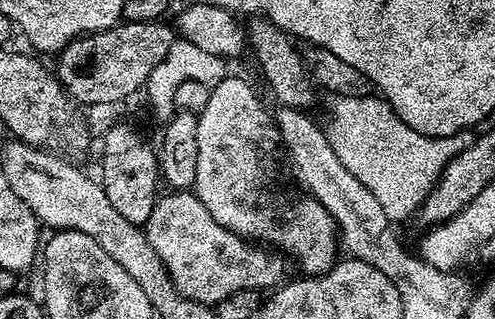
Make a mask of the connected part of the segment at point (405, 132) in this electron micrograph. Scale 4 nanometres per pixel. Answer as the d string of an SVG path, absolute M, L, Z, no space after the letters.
M367 95L363 98L360 97L335 97L331 96L330 100L330 118L327 121L324 121L324 130L327 135L328 143L331 144L332 150L335 151L336 156L340 159L341 163L344 163L344 167L348 169L360 180L361 183L364 183L365 187L368 187L369 191L375 195L376 199L380 201L382 207L384 207L384 212L387 218L391 223L398 223L398 221L406 221L410 216L417 214L421 210L424 199L432 191L432 187L437 183L438 177L444 171L444 167L453 157L457 155L460 151L464 151L471 143L474 142L475 134L470 131L463 131L452 135L451 137L425 137L420 135L416 131L412 131L412 127L408 127L408 123L401 121L396 115L396 111L392 111L392 107L388 102L383 101L381 96L378 95Z

